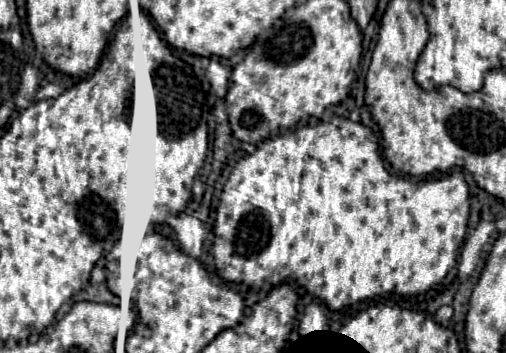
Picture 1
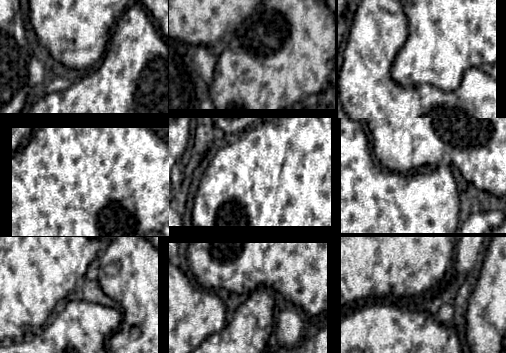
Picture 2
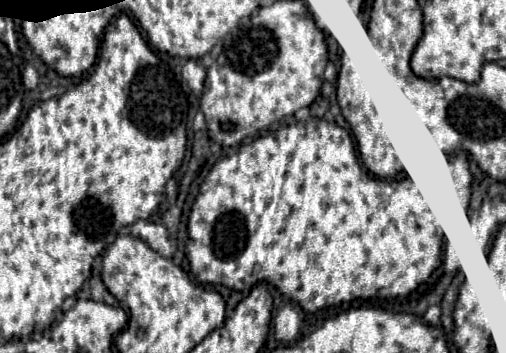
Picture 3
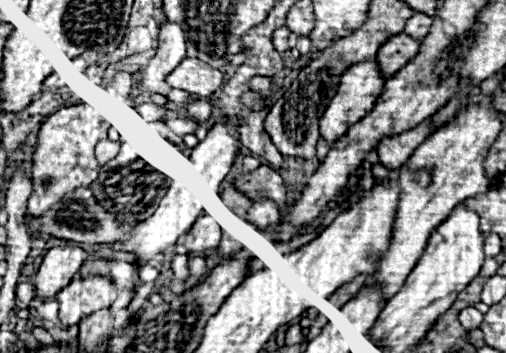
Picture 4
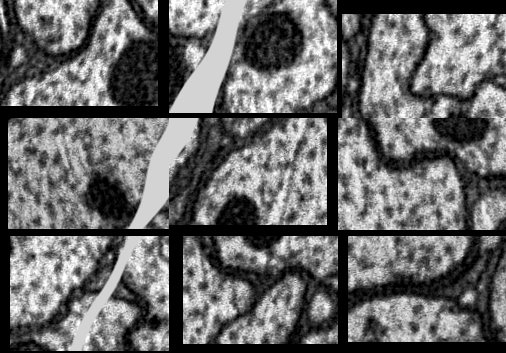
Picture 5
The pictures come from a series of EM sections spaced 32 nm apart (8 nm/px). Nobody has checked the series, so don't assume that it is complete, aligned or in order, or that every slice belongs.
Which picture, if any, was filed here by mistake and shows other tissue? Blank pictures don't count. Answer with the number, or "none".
4

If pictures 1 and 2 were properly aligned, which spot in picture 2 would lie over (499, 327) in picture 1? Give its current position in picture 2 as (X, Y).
(500, 329)

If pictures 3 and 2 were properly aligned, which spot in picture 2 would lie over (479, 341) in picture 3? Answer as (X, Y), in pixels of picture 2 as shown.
(492, 338)

